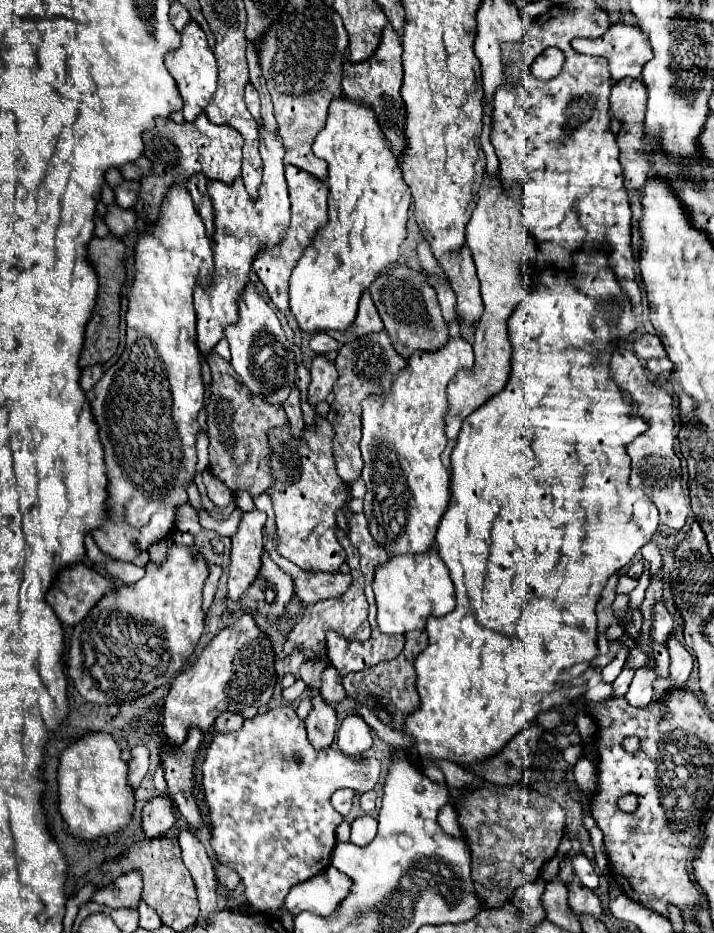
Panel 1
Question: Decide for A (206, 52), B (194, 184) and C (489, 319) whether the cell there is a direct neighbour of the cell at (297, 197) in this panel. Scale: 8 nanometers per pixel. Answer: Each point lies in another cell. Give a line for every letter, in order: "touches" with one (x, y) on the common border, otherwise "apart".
A: apart
B: apart
C: apart

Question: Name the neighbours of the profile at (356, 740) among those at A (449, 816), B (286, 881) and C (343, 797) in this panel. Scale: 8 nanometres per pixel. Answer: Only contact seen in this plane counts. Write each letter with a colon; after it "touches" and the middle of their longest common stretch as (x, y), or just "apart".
A: apart
B: touches (351, 755)
C: apart

